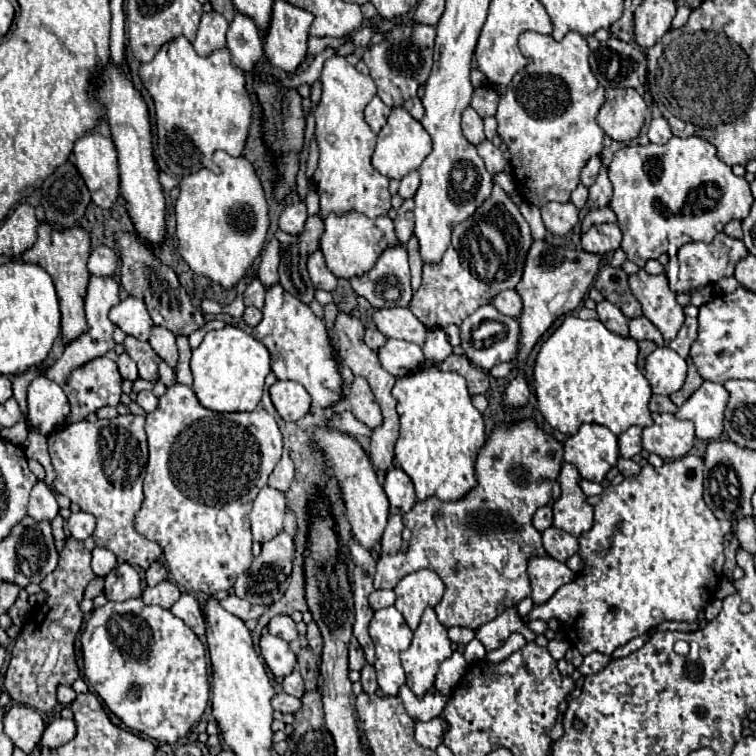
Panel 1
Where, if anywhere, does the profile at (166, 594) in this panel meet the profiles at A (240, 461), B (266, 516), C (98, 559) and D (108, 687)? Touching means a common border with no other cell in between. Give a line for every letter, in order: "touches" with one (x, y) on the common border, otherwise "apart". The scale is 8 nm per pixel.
A: touches (176, 583)
B: apart
C: apart
D: touches (153, 604)

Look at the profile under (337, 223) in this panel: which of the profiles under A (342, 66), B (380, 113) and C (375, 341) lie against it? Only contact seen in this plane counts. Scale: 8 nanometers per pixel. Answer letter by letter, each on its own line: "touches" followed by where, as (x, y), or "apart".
A: touches (355, 211)
B: apart
C: apart

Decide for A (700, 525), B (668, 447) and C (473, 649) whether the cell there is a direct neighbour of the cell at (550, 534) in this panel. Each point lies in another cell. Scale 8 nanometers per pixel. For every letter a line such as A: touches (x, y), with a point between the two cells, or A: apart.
A: touches (578, 544)
B: apart
C: apart

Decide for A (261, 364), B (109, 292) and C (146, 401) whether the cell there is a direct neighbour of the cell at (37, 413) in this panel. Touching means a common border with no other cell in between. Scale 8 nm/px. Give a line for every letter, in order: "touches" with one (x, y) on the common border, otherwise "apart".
A: apart
B: touches (52, 379)
C: apart

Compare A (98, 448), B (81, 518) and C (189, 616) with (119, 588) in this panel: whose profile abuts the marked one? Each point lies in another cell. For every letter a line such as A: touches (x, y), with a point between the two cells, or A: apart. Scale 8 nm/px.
A: touches (129, 563)
B: apart
C: apart

